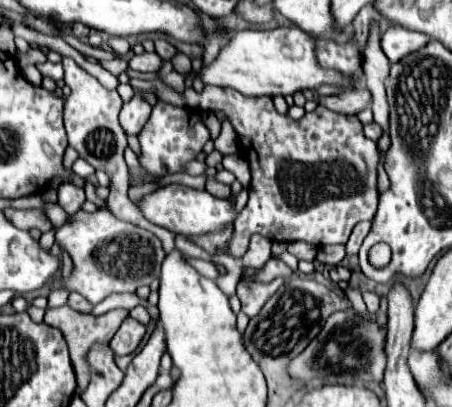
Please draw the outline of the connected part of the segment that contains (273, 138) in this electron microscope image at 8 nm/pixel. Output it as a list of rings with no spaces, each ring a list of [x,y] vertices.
[[[132,79],[132,87],[144,91],[156,91],[160,101],[170,105],[190,105],[202,111],[220,111],[224,113],[236,135],[238,135],[238,153],[244,153],[250,173],[252,173],[252,193],[248,205],[234,221],[234,239],[230,245],[230,255],[242,257],[248,249],[248,241],[252,233],[262,233],[272,241],[308,241],[316,247],[346,243],[352,227],[360,221],[372,221],[378,207],[378,165],[380,165],[380,149],[378,143],[366,139],[362,135],[362,123],[356,115],[342,115],[318,105],[312,113],[306,113],[302,119],[292,119],[288,115],[276,113],[270,97],[244,97],[236,89],[210,87],[206,85],[202,93],[196,93],[192,87],[178,95],[176,91],[166,91],[166,85],[160,81],[142,81]]]

